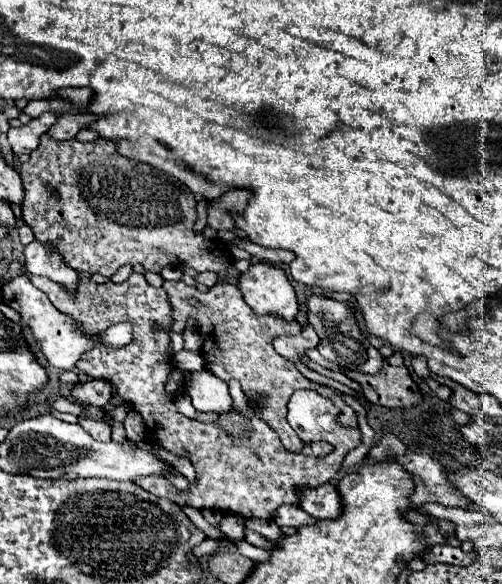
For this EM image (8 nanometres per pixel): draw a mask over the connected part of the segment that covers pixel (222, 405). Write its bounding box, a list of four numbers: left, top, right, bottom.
[188,370,232,412]

